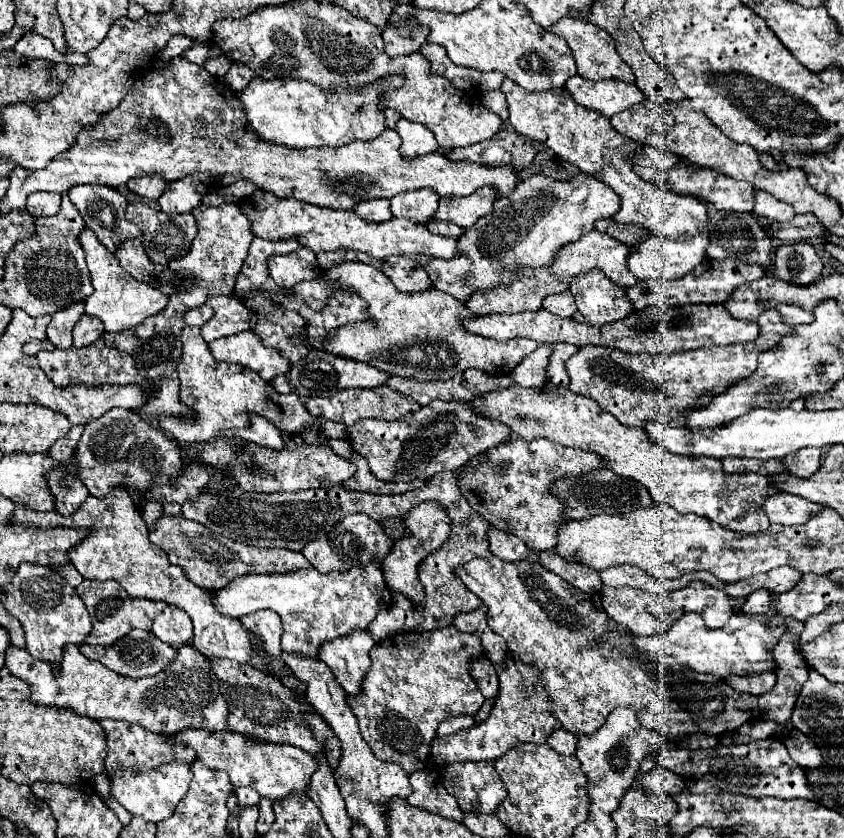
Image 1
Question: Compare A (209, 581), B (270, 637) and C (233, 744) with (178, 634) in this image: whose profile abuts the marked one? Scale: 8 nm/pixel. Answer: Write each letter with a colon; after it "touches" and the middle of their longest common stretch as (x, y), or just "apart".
A: apart
B: apart
C: apart

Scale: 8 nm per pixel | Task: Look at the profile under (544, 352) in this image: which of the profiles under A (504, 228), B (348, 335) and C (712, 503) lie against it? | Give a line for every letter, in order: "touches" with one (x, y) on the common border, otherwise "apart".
A: apart
B: touches (525, 356)
C: touches (530, 386)

